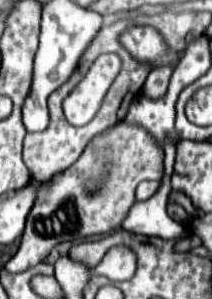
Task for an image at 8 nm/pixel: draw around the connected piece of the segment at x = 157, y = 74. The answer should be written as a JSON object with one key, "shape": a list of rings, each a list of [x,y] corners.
{"shape":[[[157,67],[149,73],[141,93],[151,97],[151,99],[159,99],[163,97],[163,93],[167,93],[167,85],[169,85],[169,77],[173,73],[173,67]]]}

